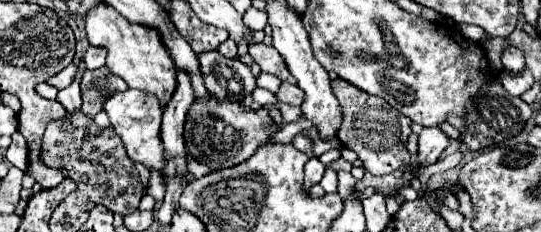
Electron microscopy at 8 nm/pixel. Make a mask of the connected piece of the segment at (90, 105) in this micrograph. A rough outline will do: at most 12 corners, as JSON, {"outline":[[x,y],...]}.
{"outline":[[85,70],[81,112],[93,118],[105,98],[127,84],[109,72]]}

